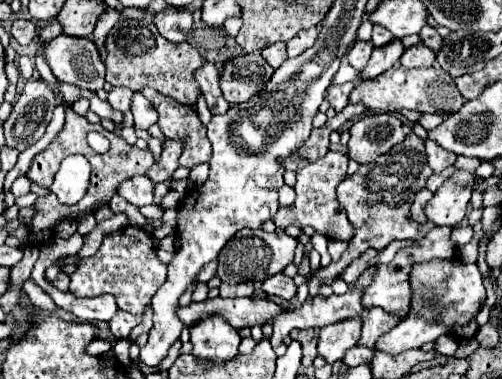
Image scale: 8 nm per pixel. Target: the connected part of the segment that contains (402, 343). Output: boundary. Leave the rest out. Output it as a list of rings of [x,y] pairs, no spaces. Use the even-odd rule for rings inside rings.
[[[432,260],[424,264],[412,264],[410,274],[410,286],[412,286],[412,304],[408,316],[392,328],[388,334],[384,334],[376,342],[376,350],[398,354],[408,348],[420,348],[426,342],[438,340],[444,334],[452,334],[454,330],[460,330],[472,322],[482,302],[486,300],[486,286],[482,282],[482,276],[478,272],[476,264],[462,264],[460,260]],[[450,312],[452,324],[444,324],[440,314]]]

